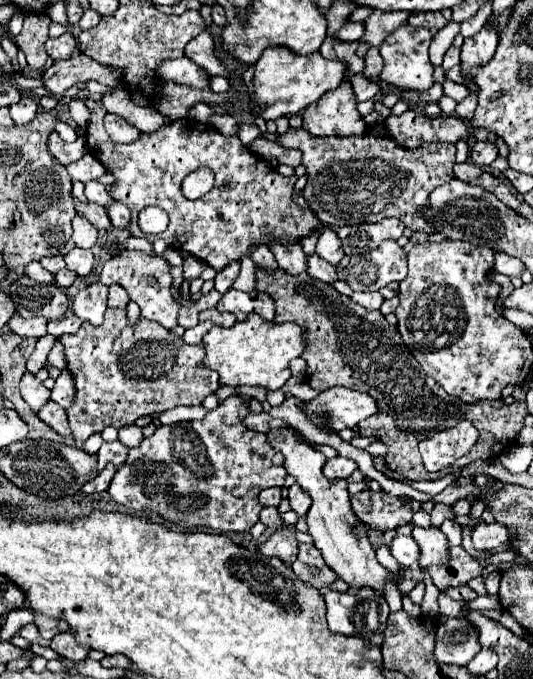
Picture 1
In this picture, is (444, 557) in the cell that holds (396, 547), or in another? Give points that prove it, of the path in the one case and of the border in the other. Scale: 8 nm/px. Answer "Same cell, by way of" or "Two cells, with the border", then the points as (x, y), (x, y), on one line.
Two cells, with the border (412, 536), (416, 540), (416, 543), (418, 543), (421, 551), (418, 565)

